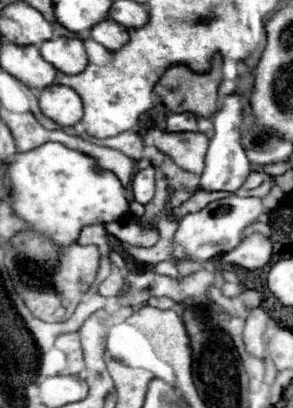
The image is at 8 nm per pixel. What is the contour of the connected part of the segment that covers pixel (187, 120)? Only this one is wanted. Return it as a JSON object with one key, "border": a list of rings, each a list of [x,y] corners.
{"border":[[[171,113],[165,119],[167,133],[179,133],[179,131],[197,131],[197,117],[191,113]]]}

